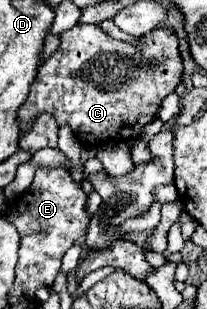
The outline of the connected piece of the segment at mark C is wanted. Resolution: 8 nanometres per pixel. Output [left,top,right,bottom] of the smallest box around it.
[16,24,184,148]

